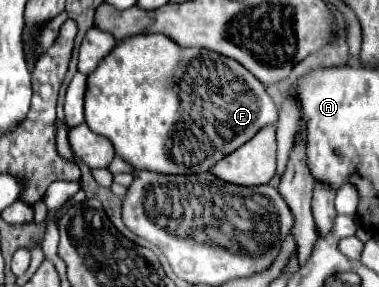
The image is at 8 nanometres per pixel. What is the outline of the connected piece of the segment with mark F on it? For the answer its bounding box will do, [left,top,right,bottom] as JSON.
[84,33,278,173]

